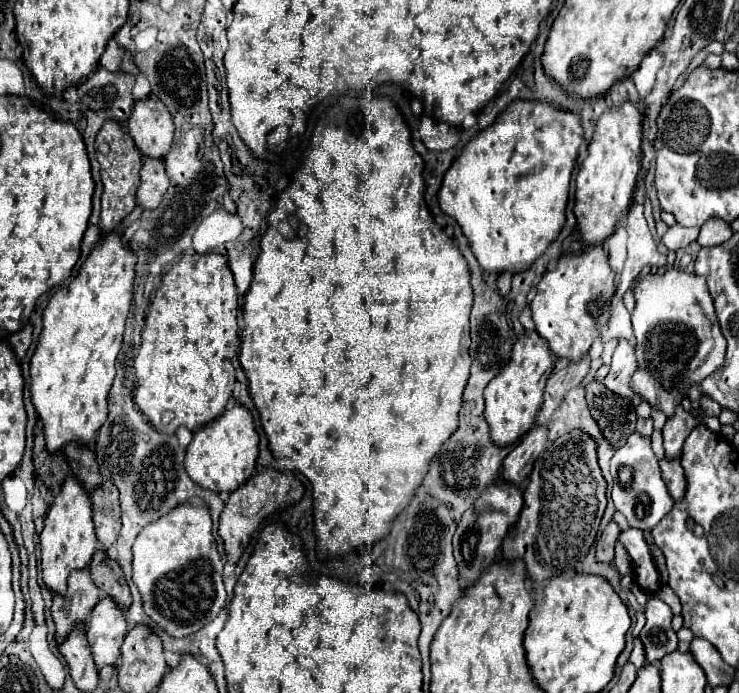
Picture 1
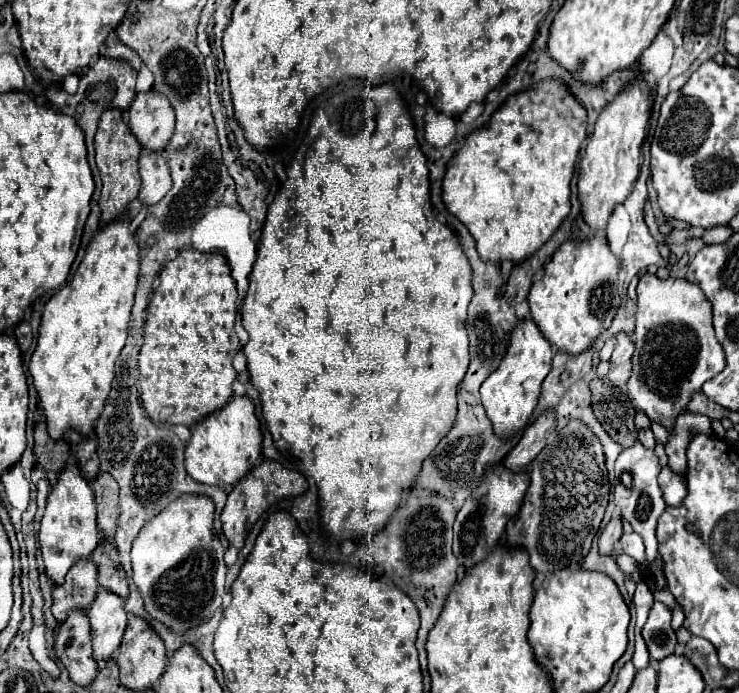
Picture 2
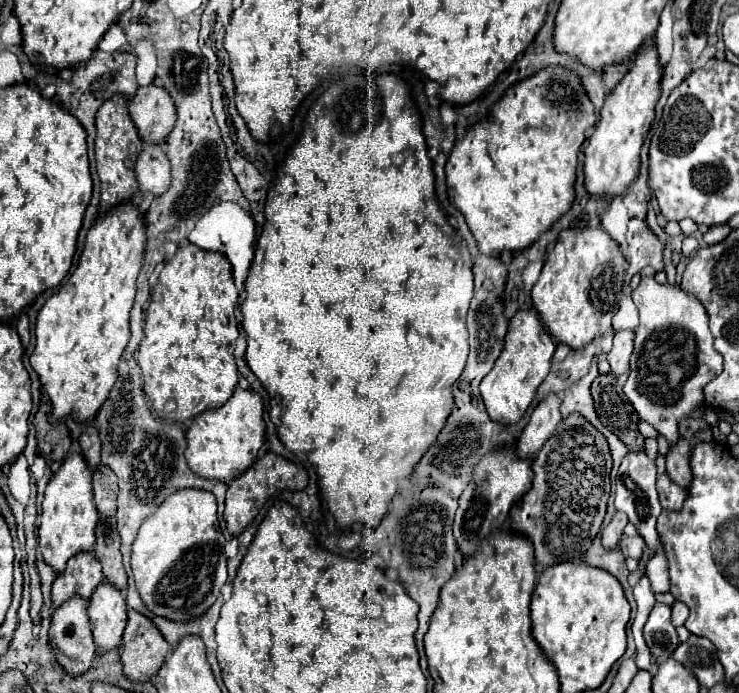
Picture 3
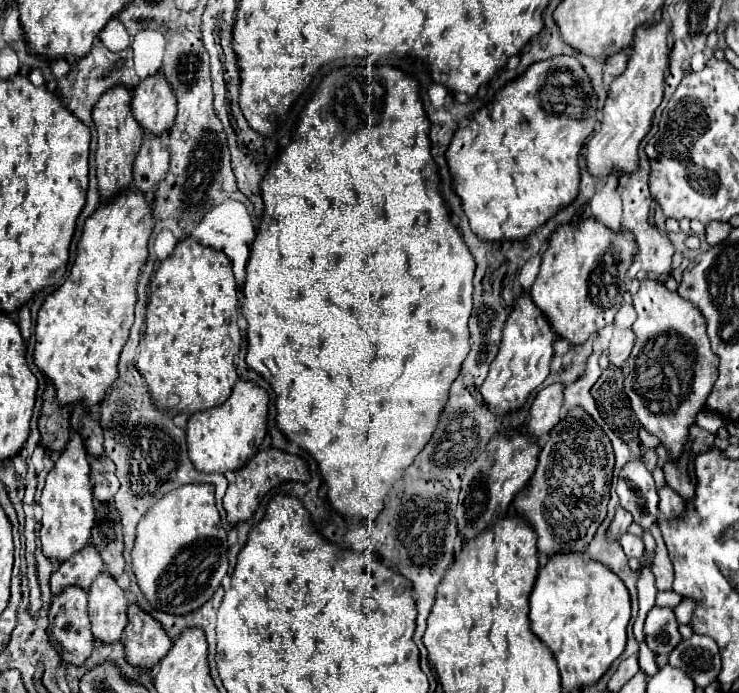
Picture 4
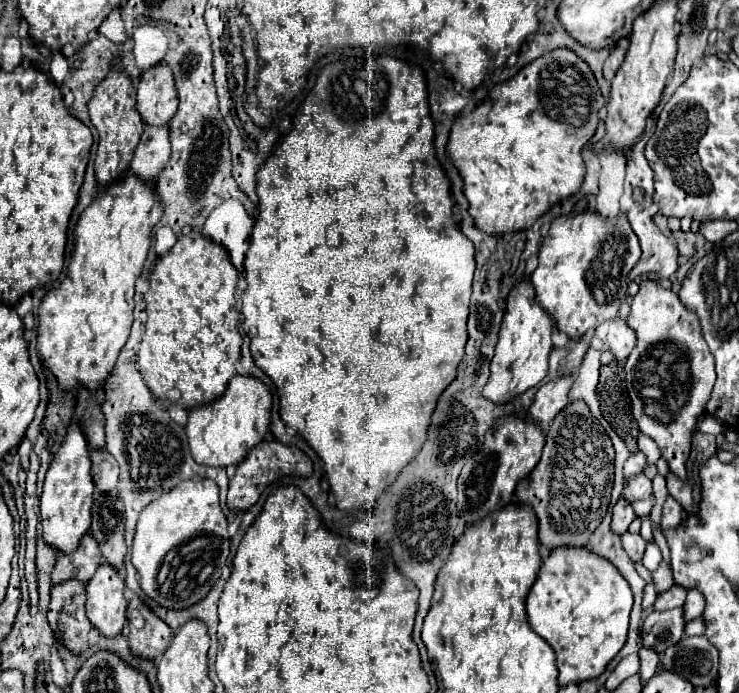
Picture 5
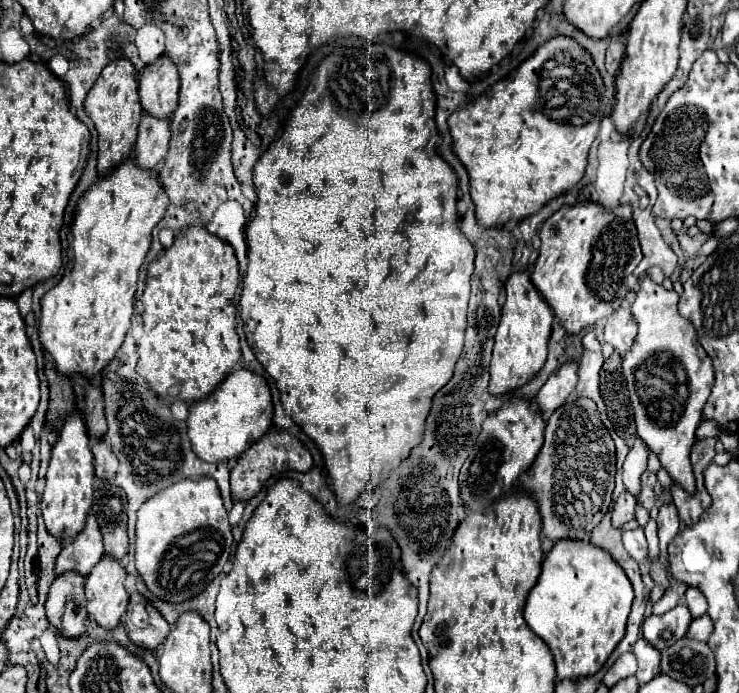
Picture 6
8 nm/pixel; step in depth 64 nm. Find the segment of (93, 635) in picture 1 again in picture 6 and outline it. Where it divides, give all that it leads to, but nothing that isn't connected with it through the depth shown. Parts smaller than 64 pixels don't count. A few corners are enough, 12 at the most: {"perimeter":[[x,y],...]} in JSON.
{"perimeter":[[104,554],[86,576],[88,614],[114,628],[126,612],[124,566]]}

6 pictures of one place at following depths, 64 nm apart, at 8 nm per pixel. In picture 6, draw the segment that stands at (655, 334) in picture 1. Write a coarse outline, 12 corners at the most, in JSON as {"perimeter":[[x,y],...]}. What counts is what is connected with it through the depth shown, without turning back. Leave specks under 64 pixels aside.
{"perimeter":[[642,278],[622,372],[636,434],[688,494],[712,360]]}

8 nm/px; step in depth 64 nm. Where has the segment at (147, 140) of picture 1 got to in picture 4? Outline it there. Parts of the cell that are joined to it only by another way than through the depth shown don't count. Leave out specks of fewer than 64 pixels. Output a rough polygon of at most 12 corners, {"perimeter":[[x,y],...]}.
{"perimeter":[[162,72],[134,88],[132,112],[144,130],[172,128],[176,96]]}

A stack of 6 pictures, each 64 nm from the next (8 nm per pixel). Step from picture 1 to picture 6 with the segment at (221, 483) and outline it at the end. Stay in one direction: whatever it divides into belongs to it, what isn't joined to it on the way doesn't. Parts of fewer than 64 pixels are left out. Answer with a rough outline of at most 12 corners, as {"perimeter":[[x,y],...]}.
{"perimeter":[[242,368],[190,404],[206,462],[238,458],[272,424],[264,376]]}

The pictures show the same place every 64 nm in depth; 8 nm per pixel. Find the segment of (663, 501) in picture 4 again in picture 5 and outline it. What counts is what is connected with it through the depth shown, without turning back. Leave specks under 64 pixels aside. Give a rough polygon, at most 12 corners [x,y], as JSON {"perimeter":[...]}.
{"perimeter":[[672,496],[662,508],[660,528],[676,528],[682,522],[682,508]]}

